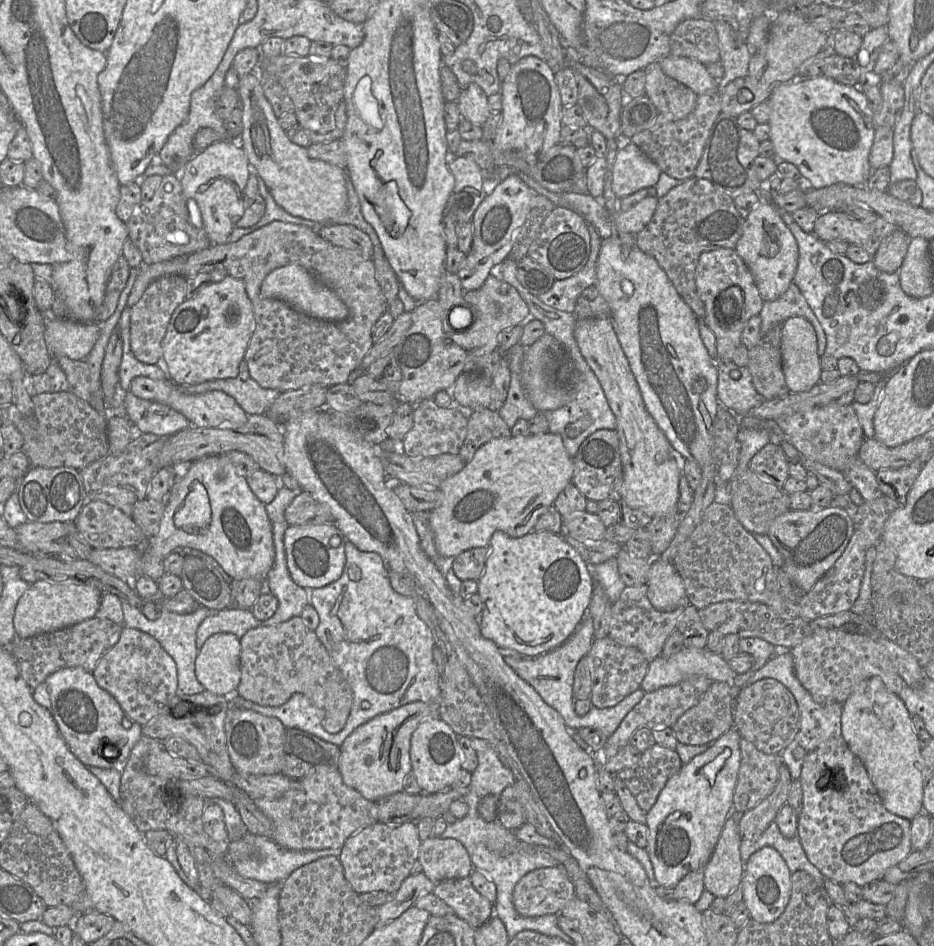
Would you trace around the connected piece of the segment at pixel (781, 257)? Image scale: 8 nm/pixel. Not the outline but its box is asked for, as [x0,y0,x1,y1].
[734,202,799,301]

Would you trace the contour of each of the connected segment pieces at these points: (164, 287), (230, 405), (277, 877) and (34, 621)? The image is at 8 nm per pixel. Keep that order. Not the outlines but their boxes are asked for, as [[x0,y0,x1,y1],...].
[[130,275,187,363],[128,376,248,427],[227,833,341,884],[13,579,102,639]]

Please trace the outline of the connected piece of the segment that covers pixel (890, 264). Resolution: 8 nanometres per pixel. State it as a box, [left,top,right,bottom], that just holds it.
[872,229,910,273]

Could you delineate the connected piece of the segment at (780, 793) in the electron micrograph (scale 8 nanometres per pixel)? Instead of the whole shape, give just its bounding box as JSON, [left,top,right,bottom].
[738,766,793,841]

